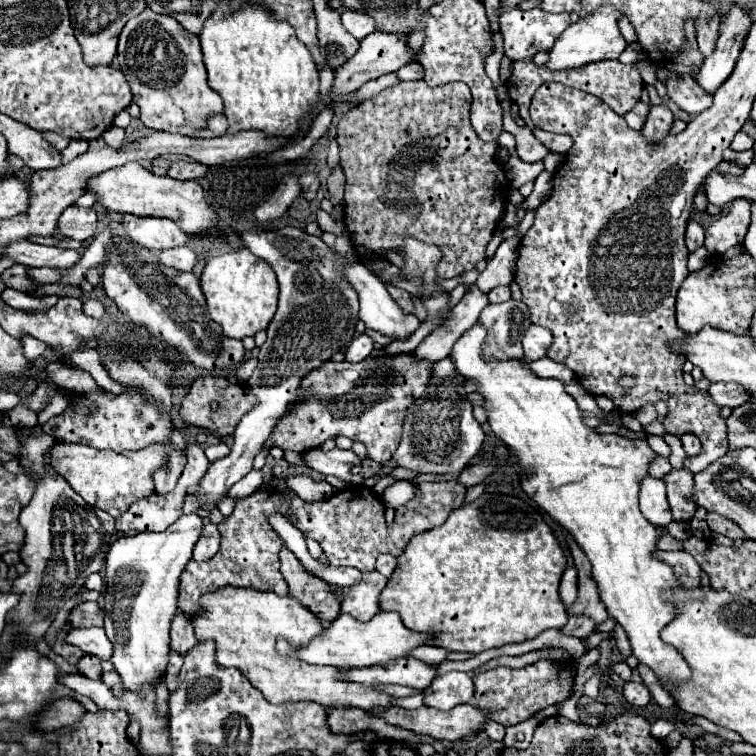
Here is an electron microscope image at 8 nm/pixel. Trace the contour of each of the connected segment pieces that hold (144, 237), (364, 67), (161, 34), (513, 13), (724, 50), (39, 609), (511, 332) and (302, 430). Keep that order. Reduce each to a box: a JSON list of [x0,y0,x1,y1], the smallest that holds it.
[[123,215,189,251],[331,31,419,97],[117,7,223,135],[499,7,571,61],[697,5,753,95],[5,433,115,645],[477,299,531,361],[265,355,431,465]]

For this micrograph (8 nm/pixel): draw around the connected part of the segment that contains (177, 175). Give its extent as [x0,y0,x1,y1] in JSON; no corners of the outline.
[167,159,207,179]

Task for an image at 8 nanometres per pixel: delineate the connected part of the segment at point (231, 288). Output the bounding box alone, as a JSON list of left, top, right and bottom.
[199,247,279,339]

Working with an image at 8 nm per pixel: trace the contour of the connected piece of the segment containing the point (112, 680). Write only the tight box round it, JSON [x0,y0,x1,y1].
[101,661,121,687]

